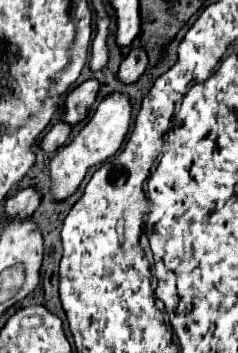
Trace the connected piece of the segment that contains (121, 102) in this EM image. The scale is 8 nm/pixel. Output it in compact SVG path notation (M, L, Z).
M111 93L99 101L89 123L77 133L77 137L69 145L63 145L61 151L57 151L57 155L51 159L51 165L49 165L51 179L53 179L51 193L57 201L75 193L75 189L83 181L89 167L109 159L111 155L115 155L119 151L119 147L131 127L131 113L133 113L133 105L131 105L129 95L125 95L125 93Z

